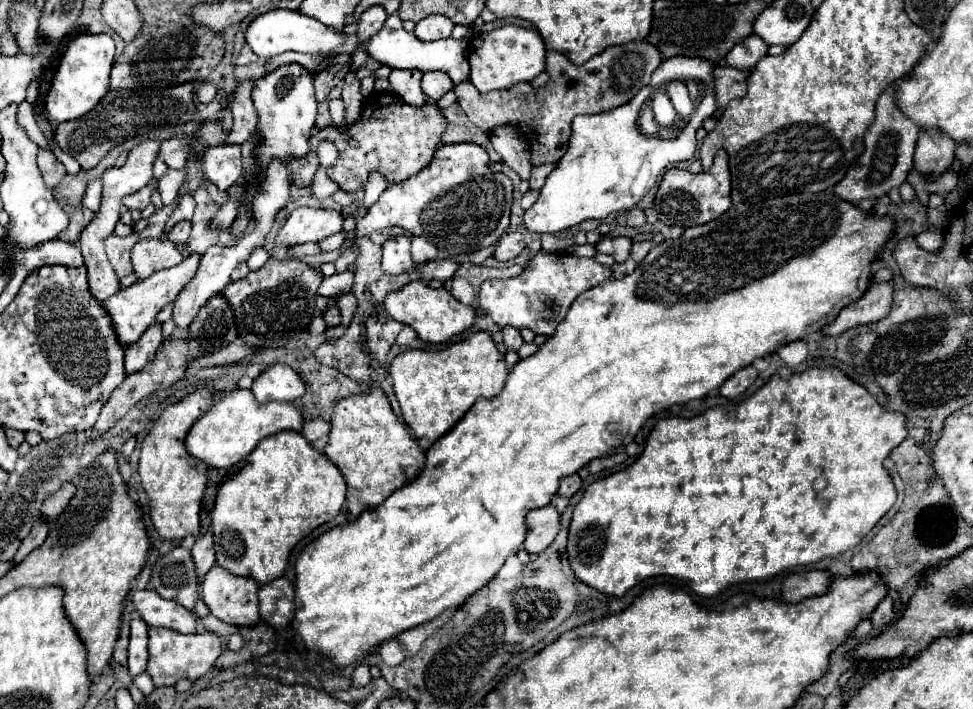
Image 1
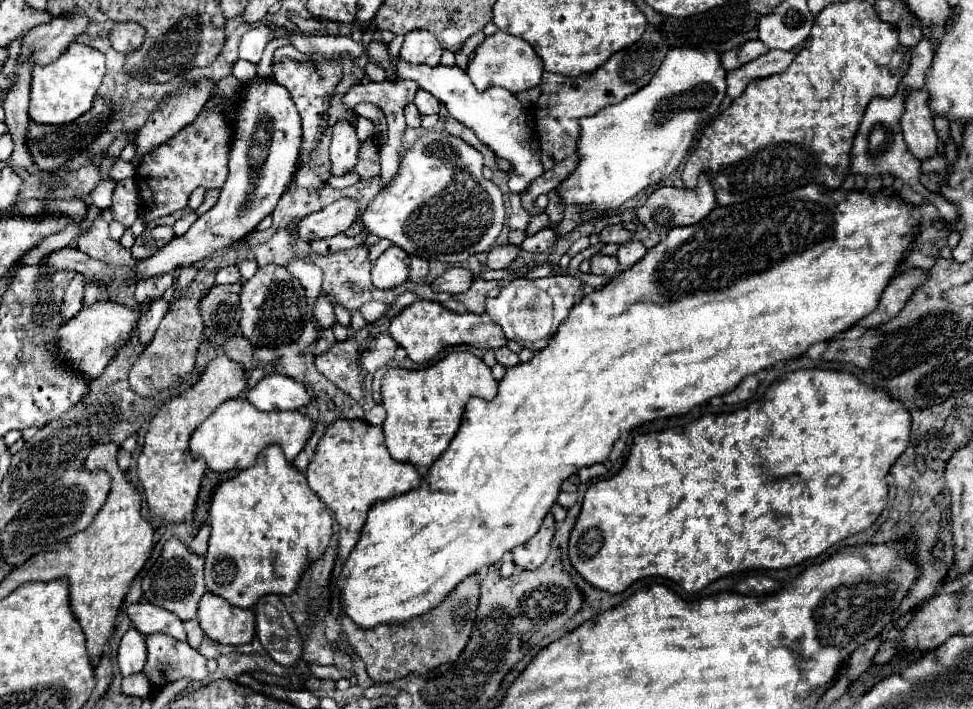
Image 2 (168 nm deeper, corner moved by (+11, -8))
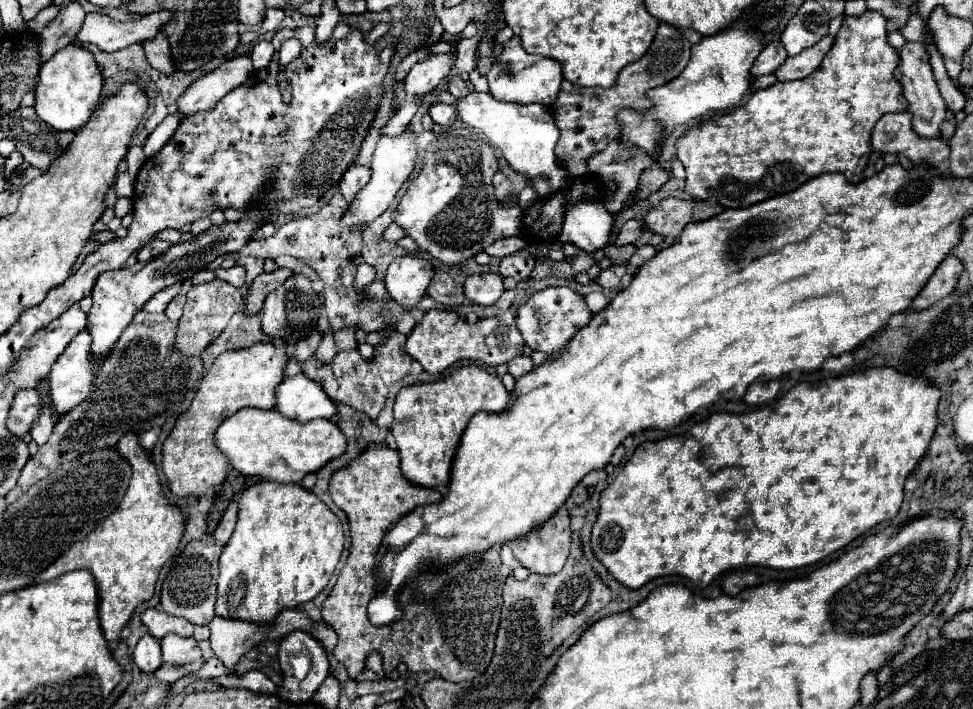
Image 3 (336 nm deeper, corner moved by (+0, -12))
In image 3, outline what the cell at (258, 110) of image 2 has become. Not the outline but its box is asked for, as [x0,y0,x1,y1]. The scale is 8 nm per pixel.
[86,205,266,361]

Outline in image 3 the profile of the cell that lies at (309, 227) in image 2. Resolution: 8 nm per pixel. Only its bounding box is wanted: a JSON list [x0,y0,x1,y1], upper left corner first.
[342,131,416,225]

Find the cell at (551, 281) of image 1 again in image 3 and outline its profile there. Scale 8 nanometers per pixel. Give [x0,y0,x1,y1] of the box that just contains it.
[516,287,592,355]

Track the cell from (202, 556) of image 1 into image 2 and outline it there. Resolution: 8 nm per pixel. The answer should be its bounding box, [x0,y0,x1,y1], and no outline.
[189,523,209,557]

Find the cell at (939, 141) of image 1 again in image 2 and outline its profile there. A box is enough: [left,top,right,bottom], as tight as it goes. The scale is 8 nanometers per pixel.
[901,91,937,161]

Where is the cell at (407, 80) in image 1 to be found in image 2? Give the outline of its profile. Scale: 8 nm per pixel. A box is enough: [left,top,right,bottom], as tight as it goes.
[405,103,421,127]

